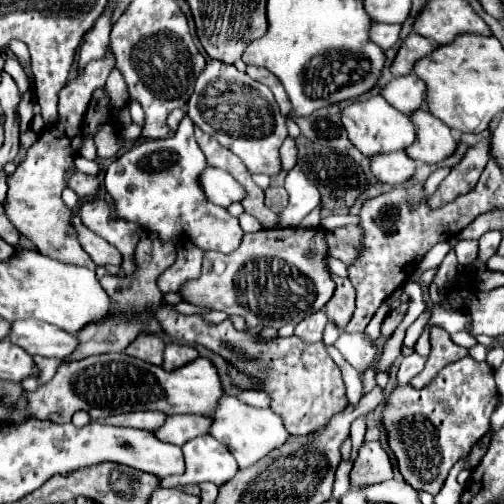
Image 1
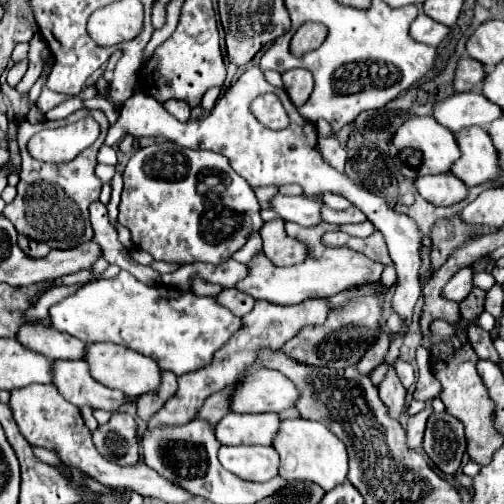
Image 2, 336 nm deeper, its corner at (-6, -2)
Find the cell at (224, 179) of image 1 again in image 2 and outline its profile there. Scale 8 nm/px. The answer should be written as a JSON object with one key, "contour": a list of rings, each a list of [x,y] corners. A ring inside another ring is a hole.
{"contour":[[[275,196],[273,210],[283,216],[287,222],[297,222],[303,226],[317,226],[321,222],[321,200],[307,196]]]}

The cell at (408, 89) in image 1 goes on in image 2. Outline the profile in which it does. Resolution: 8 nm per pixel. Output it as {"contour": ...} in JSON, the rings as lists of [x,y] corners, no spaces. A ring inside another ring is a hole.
{"contour":[[[457,92],[437,102],[433,114],[439,124],[451,132],[459,132],[469,126],[489,126],[493,120],[503,116],[503,110],[479,92]]]}

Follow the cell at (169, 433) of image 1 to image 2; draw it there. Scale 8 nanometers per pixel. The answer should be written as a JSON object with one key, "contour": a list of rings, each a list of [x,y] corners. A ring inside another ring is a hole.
{"contour":[[[227,414],[217,426],[215,436],[221,444],[271,444],[275,432],[279,432],[279,414]]]}

